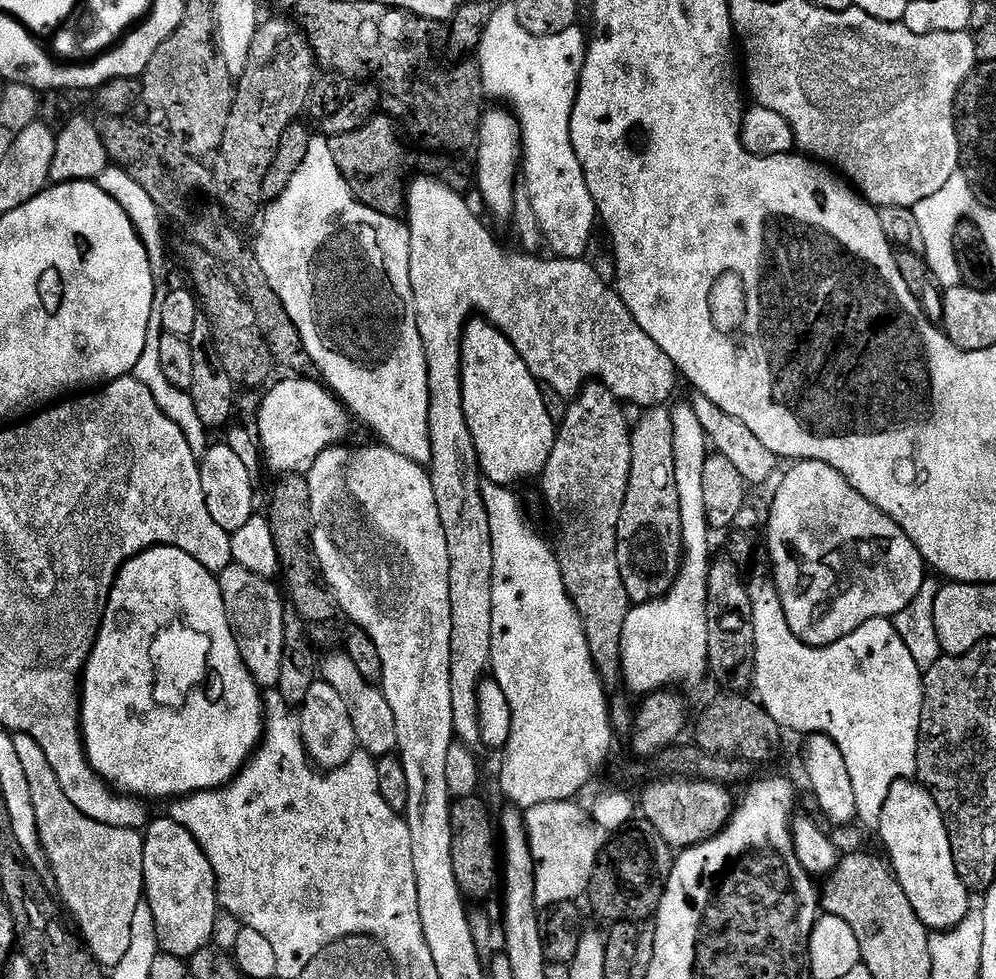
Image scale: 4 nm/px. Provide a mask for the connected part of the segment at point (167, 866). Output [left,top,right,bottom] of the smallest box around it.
[143,818,216,958]

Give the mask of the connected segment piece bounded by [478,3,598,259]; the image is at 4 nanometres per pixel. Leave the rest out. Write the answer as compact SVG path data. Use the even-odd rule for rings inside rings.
M511 3L504 4L501 8L493 7L491 9L491 16L488 24L483 27L483 32L480 36L480 43L478 45L478 63L480 66L480 78L484 82L484 91L489 97L493 96L493 101L503 102L510 109L513 116L520 126L520 146L522 149L522 188L526 191L526 198L532 207L532 213L538 218L538 226L540 233L543 236L545 245L553 251L553 255L561 259L581 259L586 253L585 250L588 246L588 240L592 234L594 226L598 224L598 215L596 213L596 203L594 198L590 198L590 190L586 186L586 178L582 174L580 163L576 160L574 154L574 146L570 138L570 118L572 117L572 101L578 83L578 61L581 59L582 53L586 48L586 36L582 33L576 32L577 30L569 30L567 32L559 32L553 36L535 36L527 32L522 25L518 22L516 17L515 7Z

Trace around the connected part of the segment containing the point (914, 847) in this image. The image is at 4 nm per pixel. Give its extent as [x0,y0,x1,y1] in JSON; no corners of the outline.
[878,778,970,932]

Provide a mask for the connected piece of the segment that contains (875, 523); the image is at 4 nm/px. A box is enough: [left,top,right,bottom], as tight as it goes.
[768,460,926,648]

